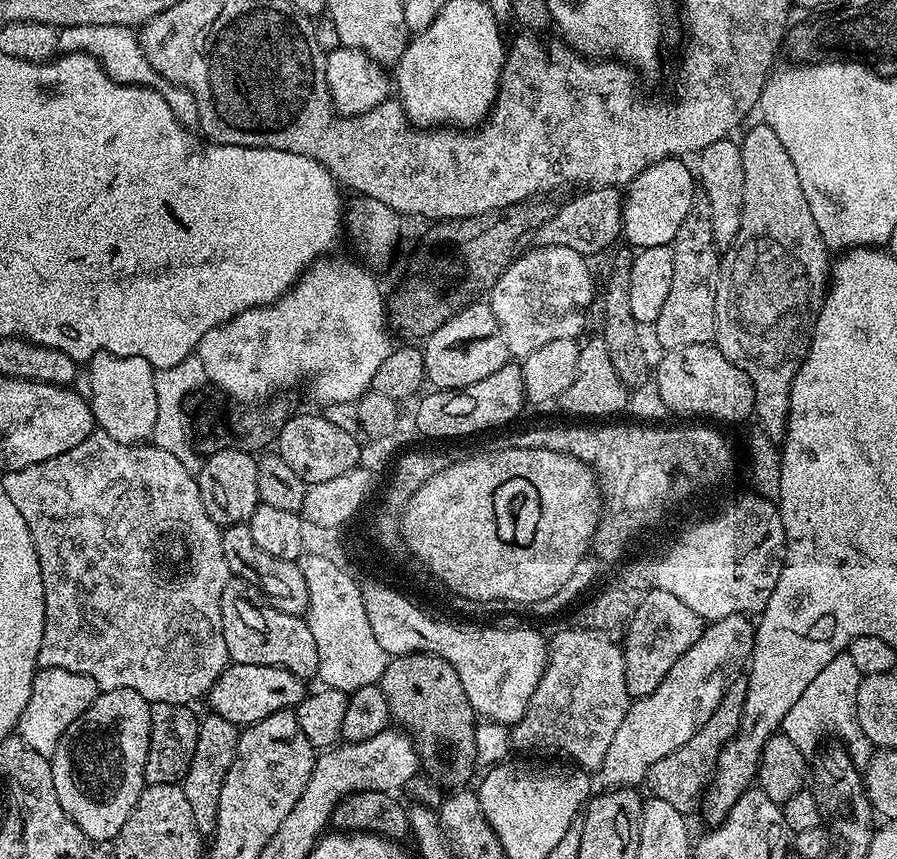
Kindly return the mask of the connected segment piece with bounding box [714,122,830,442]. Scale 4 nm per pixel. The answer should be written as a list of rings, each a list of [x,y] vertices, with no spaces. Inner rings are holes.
[[[757,122],[744,140],[739,141],[742,150],[742,175],[746,177],[746,186],[742,186],[742,226],[729,248],[723,249],[720,261],[720,273],[718,274],[718,290],[716,291],[716,349],[738,370],[742,370],[754,386],[755,419],[760,419],[763,435],[769,436],[772,441],[783,441],[784,431],[788,425],[788,403],[790,402],[790,386],[794,382],[794,374],[798,374],[800,363],[808,352],[808,341],[812,335],[812,328],[816,325],[816,315],[820,312],[820,305],[824,302],[830,283],[830,249],[828,243],[822,238],[818,230],[818,222],[814,222],[814,214],[810,214],[810,202],[806,202],[806,194],[802,194],[802,182],[798,182],[798,170],[794,170],[794,162],[790,162],[790,154],[786,154],[786,146],[782,146],[782,138],[770,130],[770,126],[763,122]]]

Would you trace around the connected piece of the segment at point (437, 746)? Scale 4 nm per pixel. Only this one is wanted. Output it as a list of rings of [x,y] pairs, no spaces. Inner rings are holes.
[[[407,652],[405,656],[394,656],[389,659],[379,685],[382,694],[386,694],[389,717],[412,737],[416,753],[420,755],[421,769],[445,790],[463,789],[467,785],[464,783],[478,771],[476,763],[478,717],[470,706],[470,698],[466,698],[466,690],[462,690],[462,678],[458,678],[458,670],[454,670],[454,666],[446,662],[446,658],[438,658],[429,652]]]

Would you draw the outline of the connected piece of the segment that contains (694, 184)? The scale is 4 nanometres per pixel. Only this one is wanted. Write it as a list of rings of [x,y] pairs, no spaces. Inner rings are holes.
[[[669,158],[642,170],[642,174],[630,181],[623,193],[624,227],[623,239],[633,244],[633,249],[650,246],[671,245],[674,234],[678,234],[678,226],[682,226],[682,218],[690,210],[693,200],[698,195],[698,180],[680,158]]]

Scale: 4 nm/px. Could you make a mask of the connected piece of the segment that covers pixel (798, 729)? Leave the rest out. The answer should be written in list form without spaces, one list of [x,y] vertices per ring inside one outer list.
[[[846,652],[840,653],[825,667],[802,692],[798,701],[790,708],[781,724],[781,733],[790,738],[805,756],[810,756],[821,747],[820,742],[828,736],[836,736],[848,755],[859,768],[867,767],[874,745],[858,726],[857,694],[863,680],[862,673]]]

